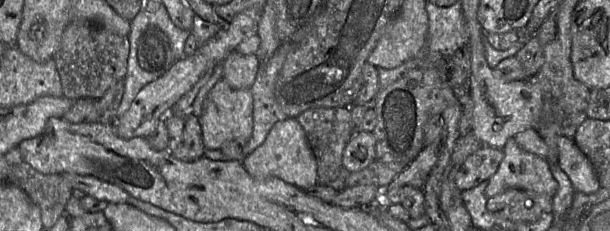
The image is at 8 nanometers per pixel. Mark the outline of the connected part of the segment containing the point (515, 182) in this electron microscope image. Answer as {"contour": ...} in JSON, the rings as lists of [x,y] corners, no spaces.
{"contour":[[[509,138],[503,148],[504,158],[485,190],[488,199],[509,188],[554,196],[559,185],[546,158],[523,150]]]}

